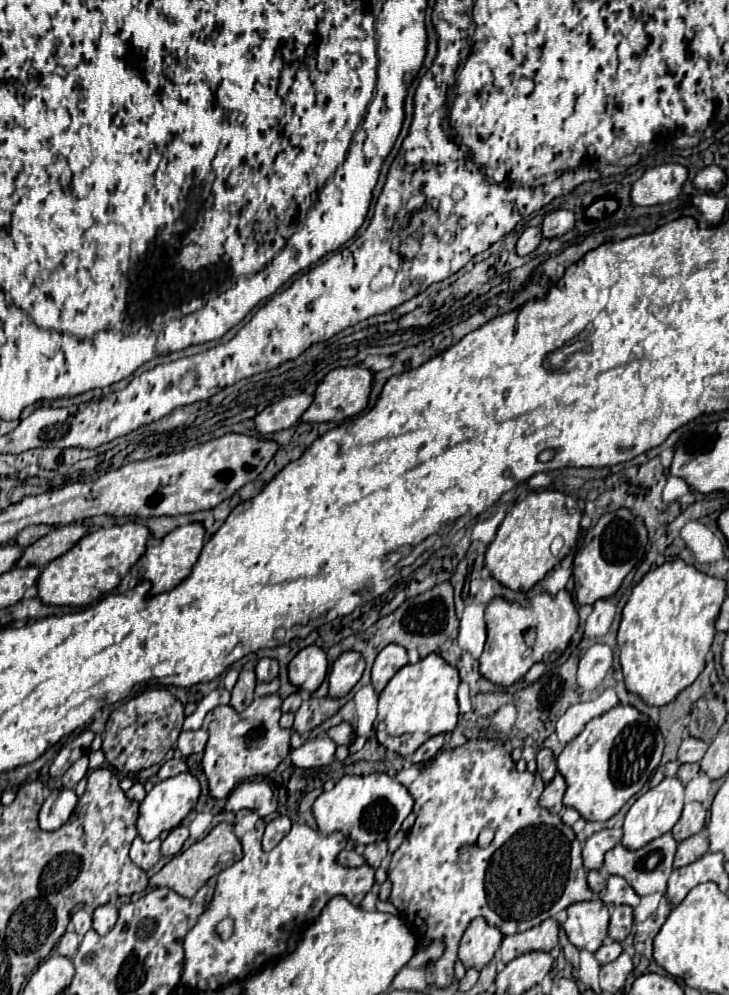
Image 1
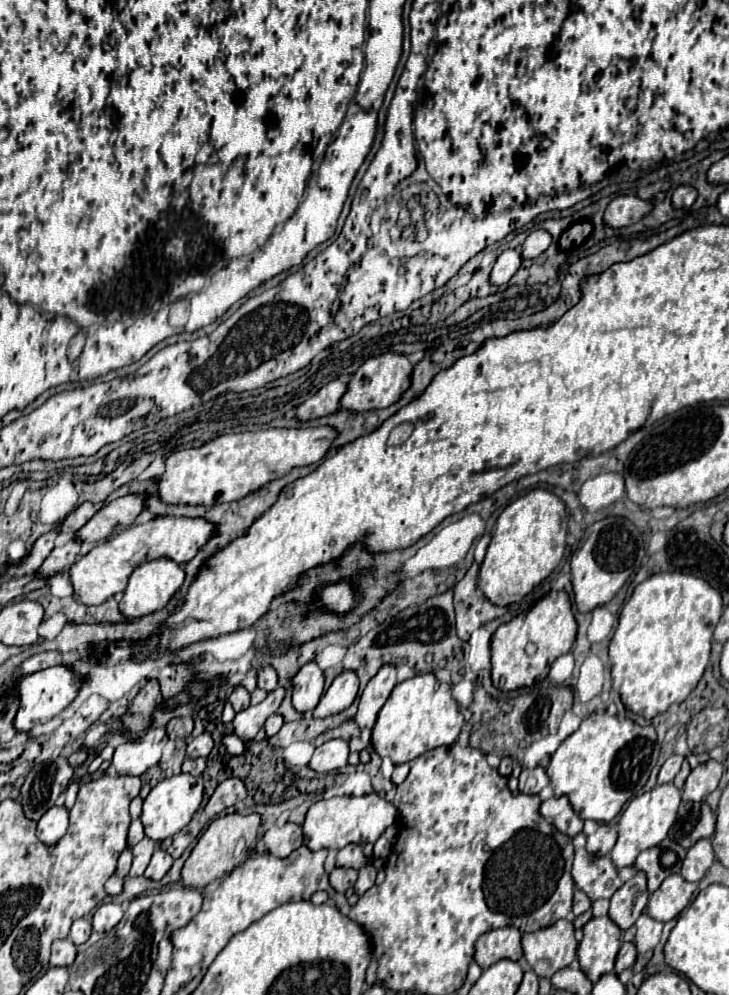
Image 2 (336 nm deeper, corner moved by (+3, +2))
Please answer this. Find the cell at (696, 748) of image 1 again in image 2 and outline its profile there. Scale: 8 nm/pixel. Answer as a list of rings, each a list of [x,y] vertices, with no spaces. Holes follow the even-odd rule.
[[[671,755],[671,757],[669,757],[665,763],[663,763],[663,767],[661,767],[661,771],[659,771],[657,785],[671,783],[671,781],[673,781],[673,777],[679,773],[683,759],[685,759],[685,757],[681,757],[681,755]]]

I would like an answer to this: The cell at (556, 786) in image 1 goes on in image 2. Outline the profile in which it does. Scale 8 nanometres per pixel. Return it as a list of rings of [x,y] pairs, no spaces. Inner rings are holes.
[[[567,797],[549,799],[541,805],[541,815],[557,827],[557,831],[569,835],[571,839],[583,831],[583,819],[573,811]]]

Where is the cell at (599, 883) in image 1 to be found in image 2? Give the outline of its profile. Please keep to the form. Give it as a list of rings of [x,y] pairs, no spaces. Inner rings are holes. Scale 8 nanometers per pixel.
[[[575,889],[575,899],[573,899],[573,913],[575,913],[575,917],[583,915],[589,907],[591,907],[589,897],[581,889]]]

